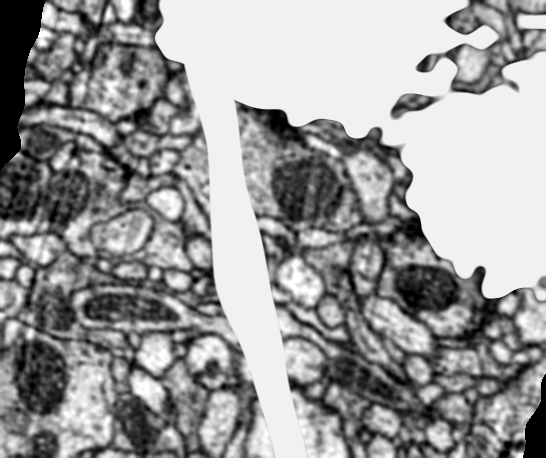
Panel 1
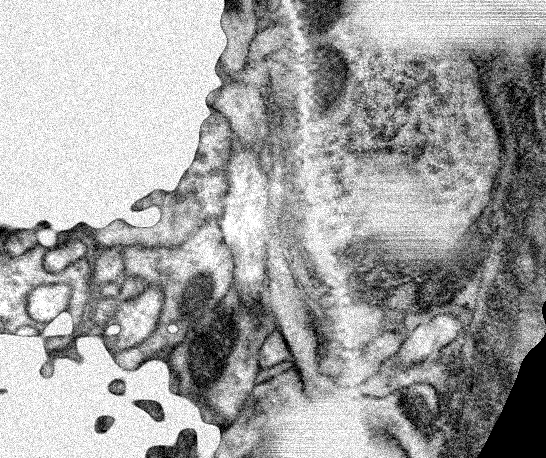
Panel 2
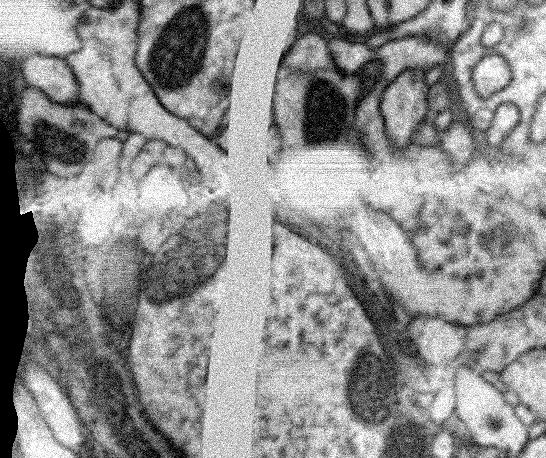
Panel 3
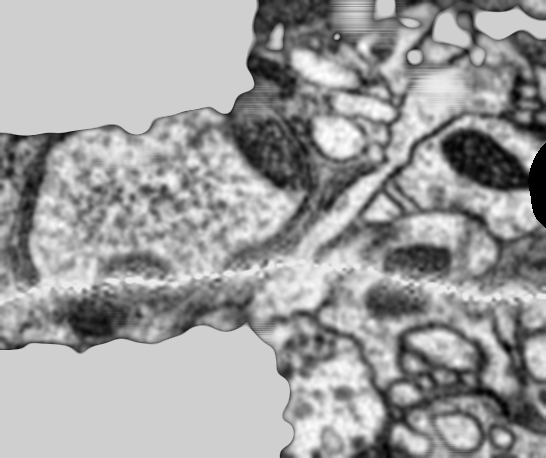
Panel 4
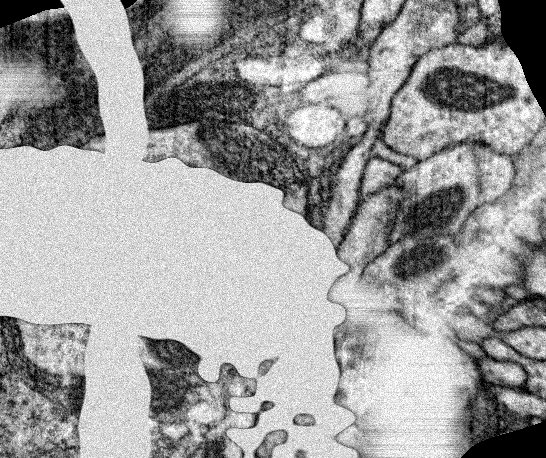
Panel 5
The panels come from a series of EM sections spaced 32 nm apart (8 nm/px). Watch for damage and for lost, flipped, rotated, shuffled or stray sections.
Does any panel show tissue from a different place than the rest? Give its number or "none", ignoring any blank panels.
1

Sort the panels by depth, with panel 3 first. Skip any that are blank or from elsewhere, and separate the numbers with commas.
3, 2, 4, 5

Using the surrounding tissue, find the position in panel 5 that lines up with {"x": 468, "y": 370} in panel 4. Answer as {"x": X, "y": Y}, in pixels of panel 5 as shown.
{"x": 506, "y": 283}

